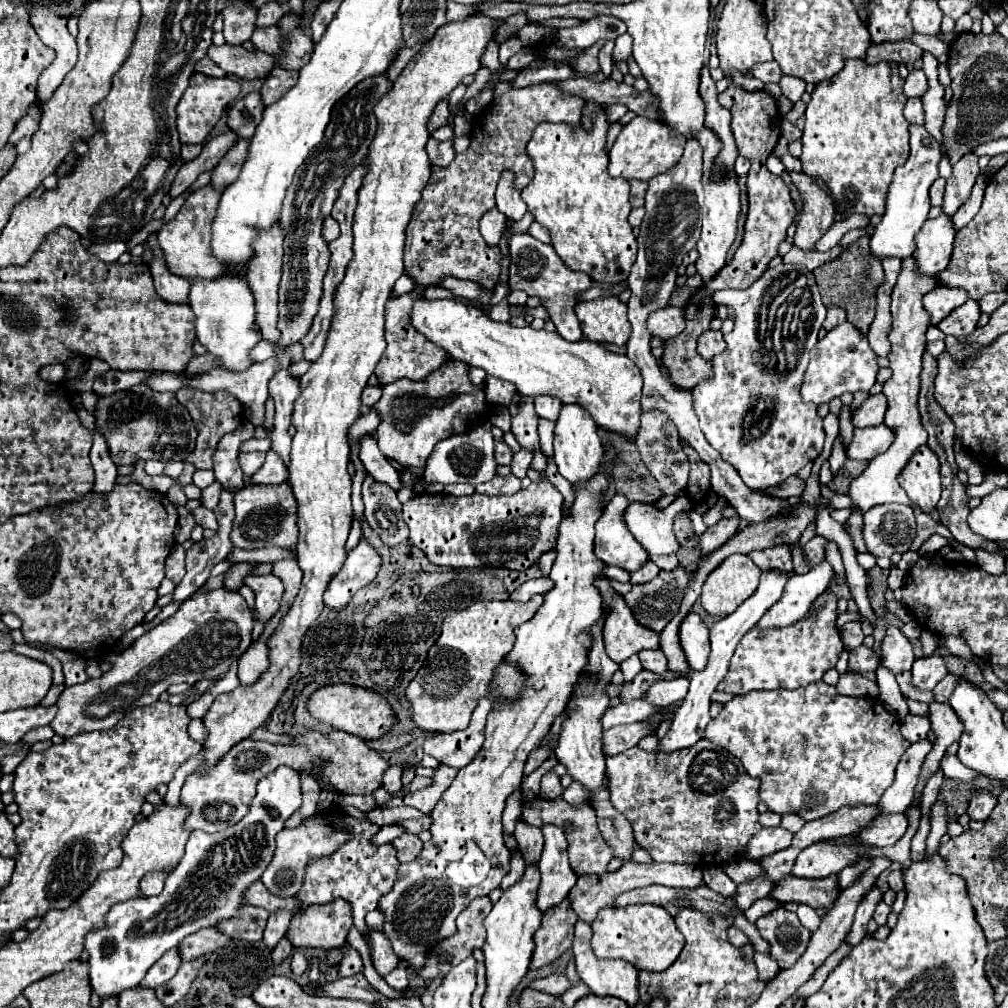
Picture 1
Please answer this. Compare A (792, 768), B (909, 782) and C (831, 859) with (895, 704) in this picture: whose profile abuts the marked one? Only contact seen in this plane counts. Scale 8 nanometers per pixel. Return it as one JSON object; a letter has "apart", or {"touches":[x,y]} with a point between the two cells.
{"A":{"touches":[883,704]},"B":"apart","C":"apart"}

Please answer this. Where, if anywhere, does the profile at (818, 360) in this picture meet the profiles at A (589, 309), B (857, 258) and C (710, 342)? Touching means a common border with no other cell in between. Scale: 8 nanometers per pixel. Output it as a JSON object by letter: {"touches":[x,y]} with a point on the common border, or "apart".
{"A":"apart","B":{"touches":[855,328]},"C":"apart"}

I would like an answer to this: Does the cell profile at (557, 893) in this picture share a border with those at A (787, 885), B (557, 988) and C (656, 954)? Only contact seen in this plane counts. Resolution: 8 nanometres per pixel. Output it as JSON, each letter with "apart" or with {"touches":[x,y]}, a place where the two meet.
{"A":"apart","B":"apart","C":"apart"}

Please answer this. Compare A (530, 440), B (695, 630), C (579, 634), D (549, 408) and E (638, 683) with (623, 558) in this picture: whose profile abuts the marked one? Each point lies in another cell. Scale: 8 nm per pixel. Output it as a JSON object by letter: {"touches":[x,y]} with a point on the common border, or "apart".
{"A":"apart","B":"apart","C":{"touches":[594,541]},"D":"apart","E":"apart"}

